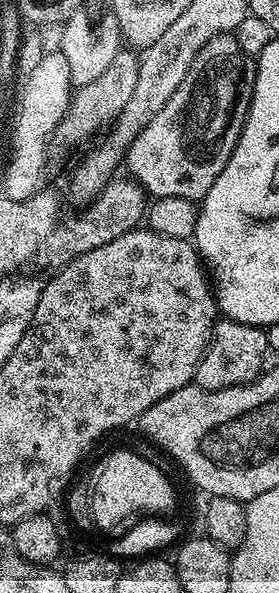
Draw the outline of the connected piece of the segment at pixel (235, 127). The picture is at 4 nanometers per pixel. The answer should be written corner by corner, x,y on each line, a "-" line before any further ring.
222,35
210,39
200,51
197,58
191,63
185,82
163,103
159,115
147,123
137,133
128,151
123,158
124,168
129,168
128,176
136,181
150,198
158,197
182,197
194,203
211,191
211,183
219,179
219,171
227,165
227,159
231,157
231,151
235,149
235,143
245,126
245,116
251,103
253,94
253,73
251,61
245,58
241,45
236,41
236,36

